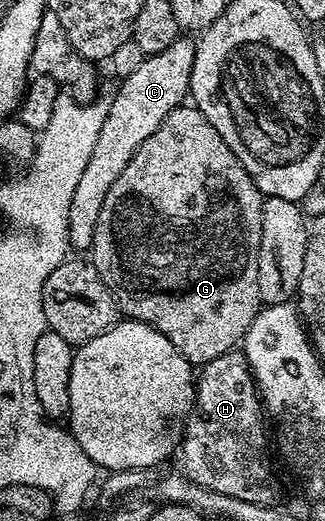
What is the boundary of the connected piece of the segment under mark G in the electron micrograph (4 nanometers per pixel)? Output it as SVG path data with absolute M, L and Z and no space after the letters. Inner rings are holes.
M184 104L176 108L163 121L161 128L157 128L155 135L147 140L133 156L133 160L127 165L126 182L127 206L123 202L116 204L115 211L111 214L111 227L104 234L102 231L93 243L93 251L95 250L93 265L99 270L101 280L105 280L105 284L114 292L120 311L128 319L144 322L146 326L160 330L192 364L206 364L212 362L217 356L232 353L242 343L247 330L261 309L257 272L259 271L264 195L259 193L259 188L255 185L251 173L243 167L239 155L221 136L221 132L203 115L203 111L194 104Z

